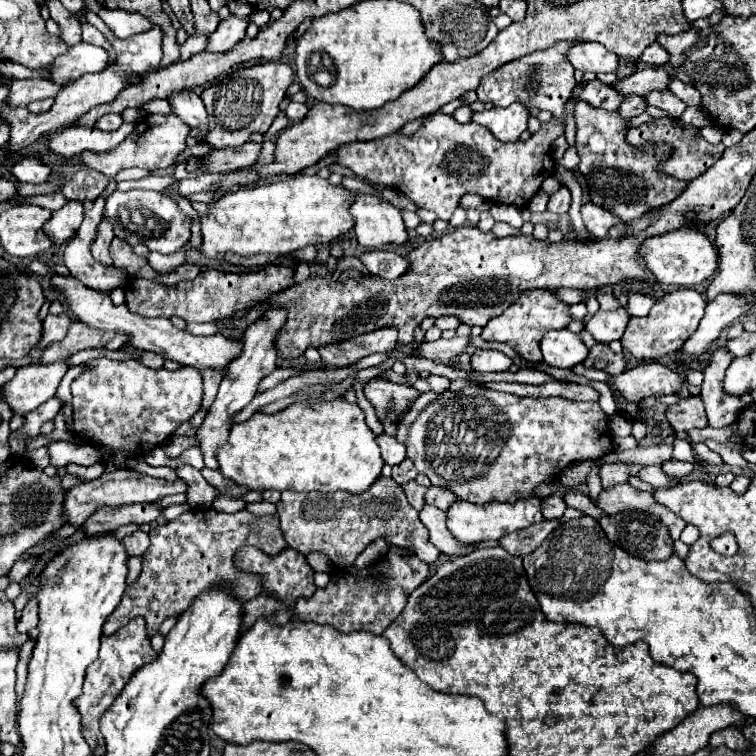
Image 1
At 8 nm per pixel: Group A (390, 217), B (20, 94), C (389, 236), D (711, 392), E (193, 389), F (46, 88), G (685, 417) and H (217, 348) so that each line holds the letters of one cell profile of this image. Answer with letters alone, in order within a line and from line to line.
A C
B F
D
E
G
H

